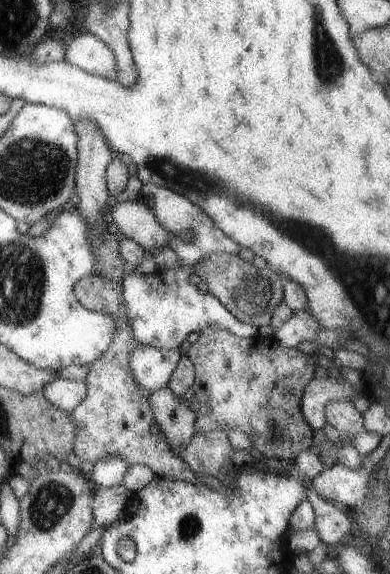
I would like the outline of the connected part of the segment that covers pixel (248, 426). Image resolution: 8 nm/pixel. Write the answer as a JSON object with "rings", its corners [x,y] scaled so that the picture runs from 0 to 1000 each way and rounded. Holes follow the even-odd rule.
{"rings":[[[541,566],[510,580],[510,591],[485,605],[474,618],[490,625],[500,643],[492,671],[500,692],[485,706],[505,723],[497,739],[503,754],[533,754],[546,747],[613,747],[638,761],[651,789],[659,782],[679,796],[705,796],[713,801],[751,803],[767,789],[795,782],[805,772],[805,749],[772,723],[772,695],[777,681],[805,660],[810,639],[831,632],[813,613],[782,618],[759,605],[718,601],[700,585],[613,589],[582,580],[577,573]],[[515,699],[531,702],[531,720],[510,718],[508,707]]]}

